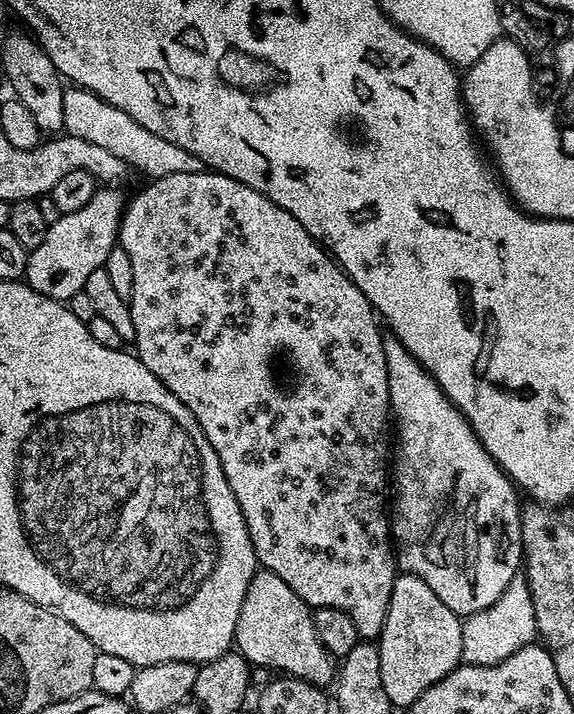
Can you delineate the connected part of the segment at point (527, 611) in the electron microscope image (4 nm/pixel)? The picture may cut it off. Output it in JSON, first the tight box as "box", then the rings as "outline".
{"box":[462,574,537,666],"outline":[[[518,574],[502,590],[502,598],[494,602],[494,606],[486,606],[486,610],[478,610],[462,620],[462,661],[474,666],[490,666],[510,658],[518,650],[537,639],[536,615],[534,614],[534,598],[530,598],[528,577]]]}

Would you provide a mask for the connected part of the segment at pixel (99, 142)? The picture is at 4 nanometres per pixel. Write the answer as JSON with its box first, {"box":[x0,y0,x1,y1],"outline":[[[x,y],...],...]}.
{"box":[64,86,205,180],"outline":[[[68,86],[64,89],[64,132],[69,136],[86,138],[86,142],[94,142],[94,146],[110,150],[110,154],[122,158],[122,162],[129,164],[135,171],[137,168],[138,171],[145,172],[152,180],[170,174],[194,174],[205,171],[204,163],[194,158],[190,150],[182,150],[182,146],[158,134],[150,134],[150,130],[146,130],[146,126],[138,126],[138,122],[134,122],[130,114],[118,110],[118,106],[106,102],[85,88]]]}

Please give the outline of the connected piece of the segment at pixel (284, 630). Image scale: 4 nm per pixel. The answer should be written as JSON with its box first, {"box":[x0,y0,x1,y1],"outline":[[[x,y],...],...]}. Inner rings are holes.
{"box":[235,570,338,686],"outline":[[[258,570],[250,582],[244,595],[242,610],[238,614],[236,623],[235,647],[240,655],[248,659],[248,663],[258,668],[271,668],[273,673],[285,676],[299,676],[301,680],[308,680],[311,684],[328,686],[333,683],[338,671],[338,664],[334,657],[324,648],[319,640],[319,632],[315,626],[313,609],[308,607],[278,574],[267,570]]]}

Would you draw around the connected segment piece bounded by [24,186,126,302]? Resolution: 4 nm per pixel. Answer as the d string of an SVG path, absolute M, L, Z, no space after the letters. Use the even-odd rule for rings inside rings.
M100 186L82 206L82 210L57 215L56 221L46 227L42 246L28 253L28 265L24 271L26 282L38 294L66 302L74 294L84 291L86 278L94 270L103 268L110 250L117 247L120 235L120 219L124 216L126 196L116 186Z

